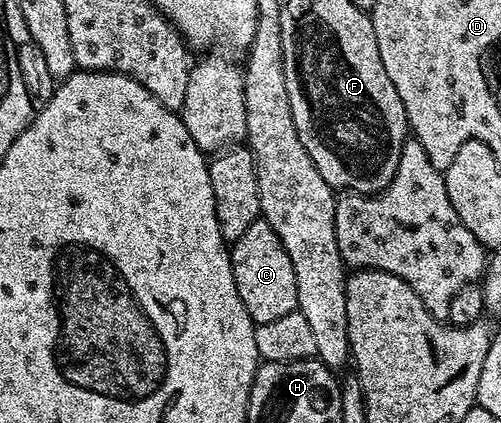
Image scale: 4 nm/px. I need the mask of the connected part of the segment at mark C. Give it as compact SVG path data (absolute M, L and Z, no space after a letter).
M262 219L253 222L253 226L230 245L229 251L237 294L241 294L241 302L255 325L277 322L277 318L285 318L285 314L298 309L297 274L293 274L293 262L289 262L289 254L285 246L281 246L281 238L273 234L269 222Z

